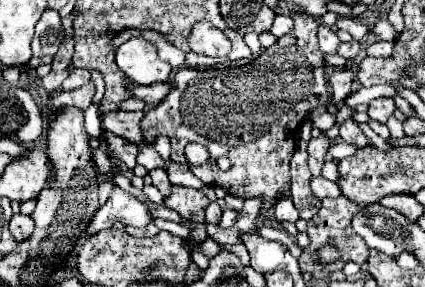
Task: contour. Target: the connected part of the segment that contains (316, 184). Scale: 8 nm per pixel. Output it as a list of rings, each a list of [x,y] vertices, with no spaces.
[[[323,176],[311,178],[309,186],[311,186],[311,192],[313,192],[317,198],[321,198],[321,200],[323,200],[323,198],[337,198],[337,196],[341,196],[341,190],[339,190],[337,182],[331,182],[331,180],[323,178]]]

